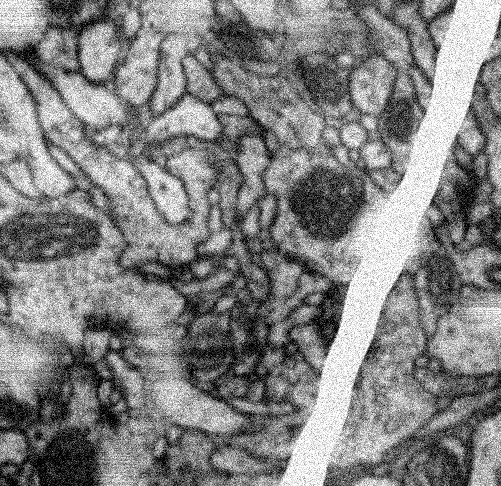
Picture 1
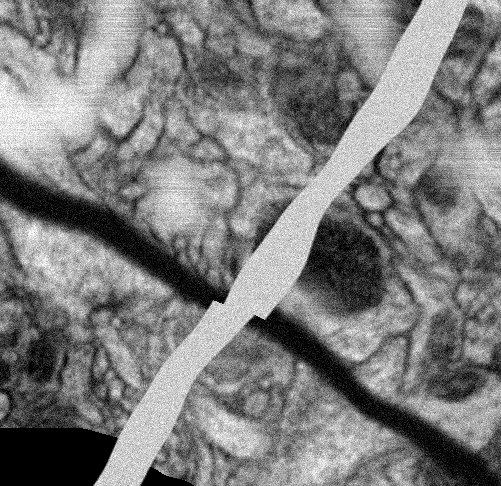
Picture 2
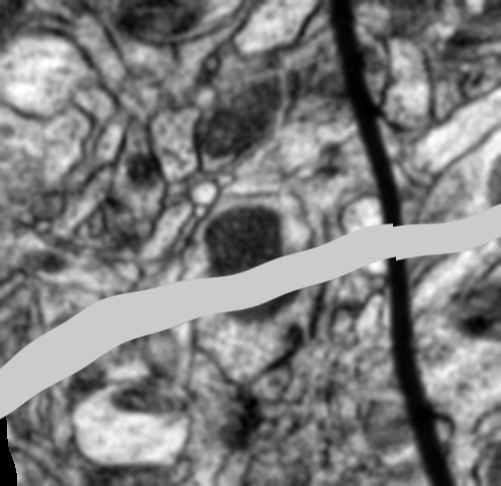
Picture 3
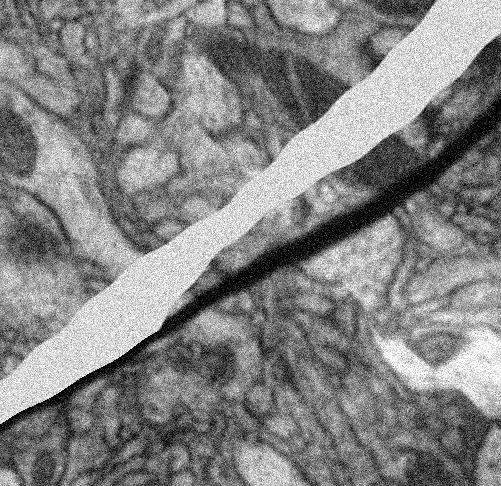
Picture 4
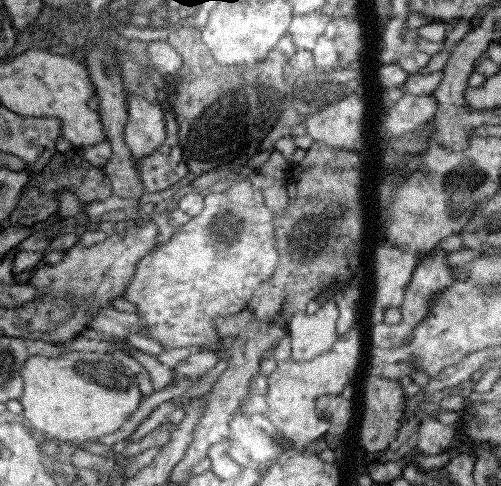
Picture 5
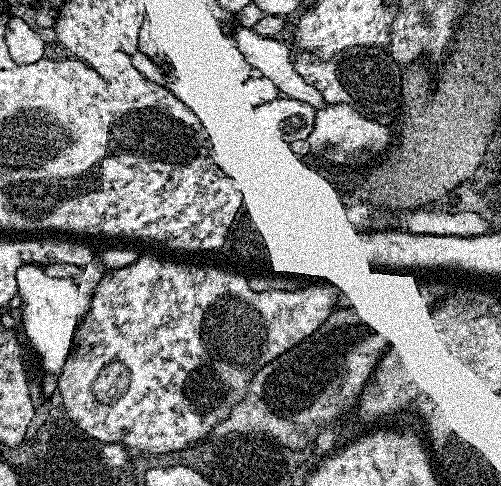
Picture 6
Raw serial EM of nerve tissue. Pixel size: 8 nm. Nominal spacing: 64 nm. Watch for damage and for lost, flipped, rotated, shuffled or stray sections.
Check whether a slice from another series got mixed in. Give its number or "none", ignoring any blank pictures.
6

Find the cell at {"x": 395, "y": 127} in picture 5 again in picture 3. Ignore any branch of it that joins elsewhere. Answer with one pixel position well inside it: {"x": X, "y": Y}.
{"x": 490, "y": 79}

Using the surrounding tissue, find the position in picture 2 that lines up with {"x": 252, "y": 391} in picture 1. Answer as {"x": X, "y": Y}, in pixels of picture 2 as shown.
{"x": 270, "y": 408}

